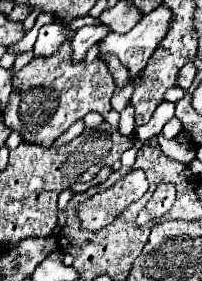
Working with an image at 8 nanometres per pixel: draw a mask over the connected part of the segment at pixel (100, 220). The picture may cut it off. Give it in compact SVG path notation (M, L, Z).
M131 169L125 177L121 177L113 187L107 191L95 193L87 201L77 207L77 219L81 227L89 231L99 231L105 225L113 223L113 219L131 203L139 201L149 183L141 169Z

